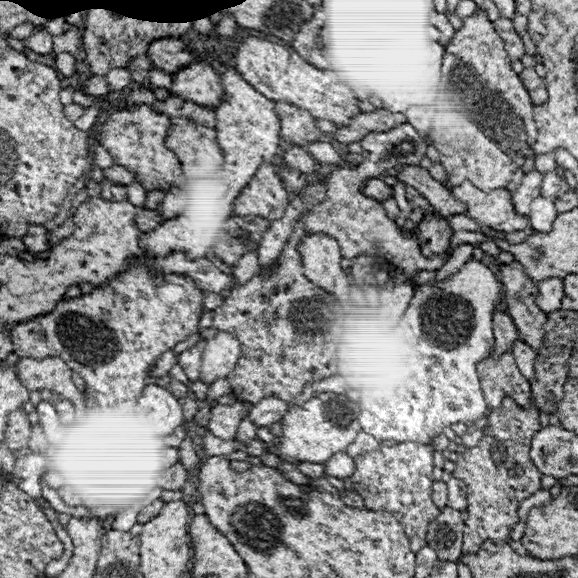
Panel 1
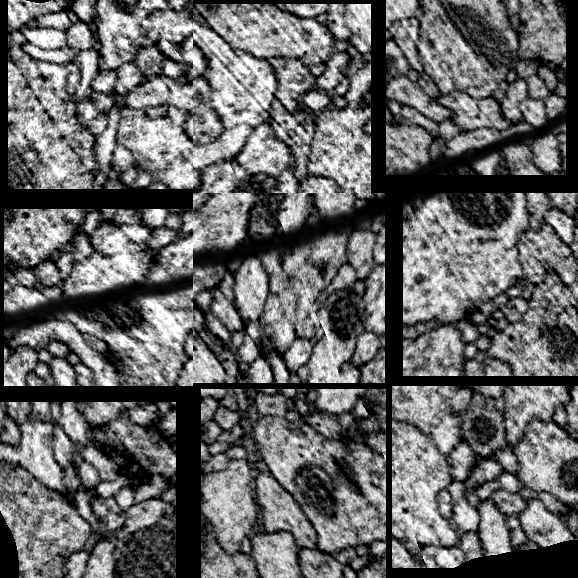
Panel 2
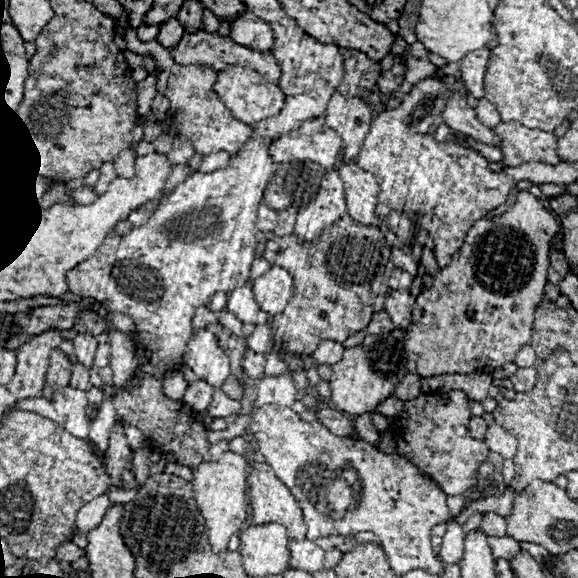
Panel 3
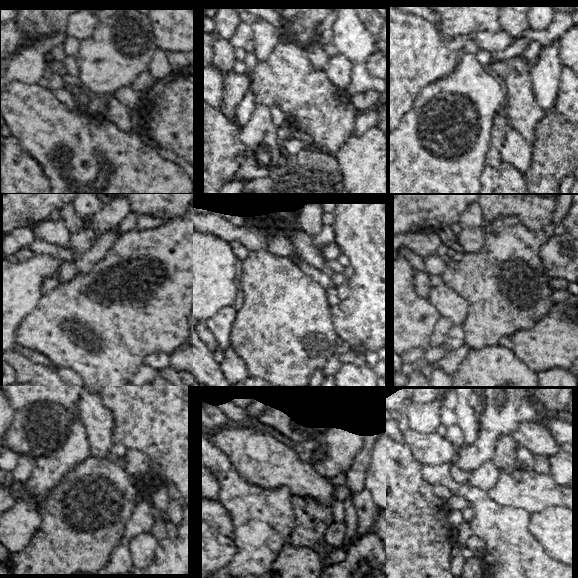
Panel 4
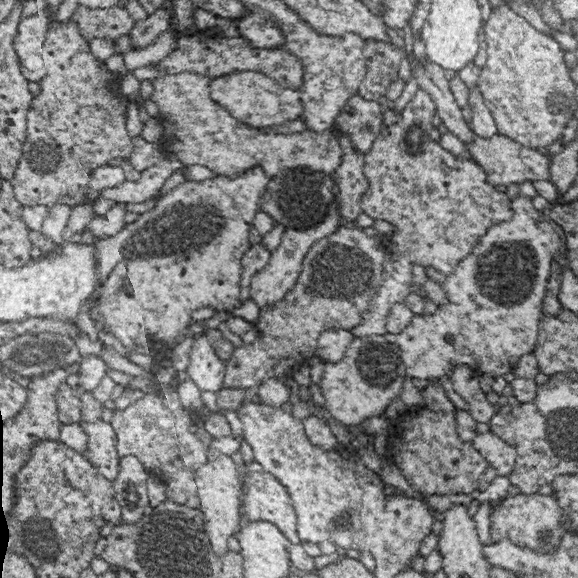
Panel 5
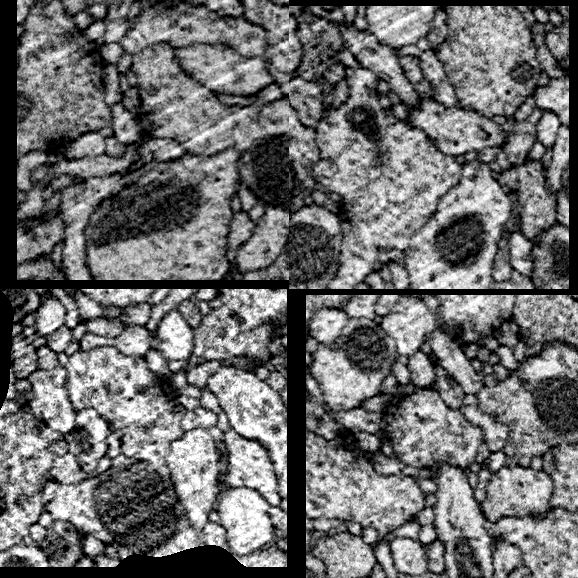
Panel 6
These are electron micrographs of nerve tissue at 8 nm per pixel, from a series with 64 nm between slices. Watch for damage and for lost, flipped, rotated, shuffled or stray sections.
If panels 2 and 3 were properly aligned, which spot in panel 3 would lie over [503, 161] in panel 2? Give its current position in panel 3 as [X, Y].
[559, 234]

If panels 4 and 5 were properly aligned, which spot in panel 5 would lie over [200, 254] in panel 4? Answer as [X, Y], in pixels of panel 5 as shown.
[452, 6]

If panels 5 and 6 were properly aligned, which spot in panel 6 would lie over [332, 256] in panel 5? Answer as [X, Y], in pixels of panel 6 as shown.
[294, 235]

